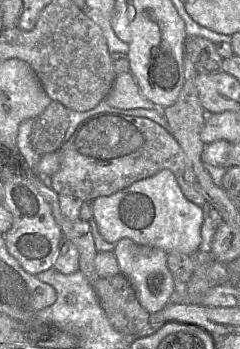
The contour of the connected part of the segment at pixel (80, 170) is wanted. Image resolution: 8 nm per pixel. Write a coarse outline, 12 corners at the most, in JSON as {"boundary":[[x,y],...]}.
{"boundary":[[93,115],[47,179],[93,201],[167,169],[182,193],[185,154],[148,118]]}

